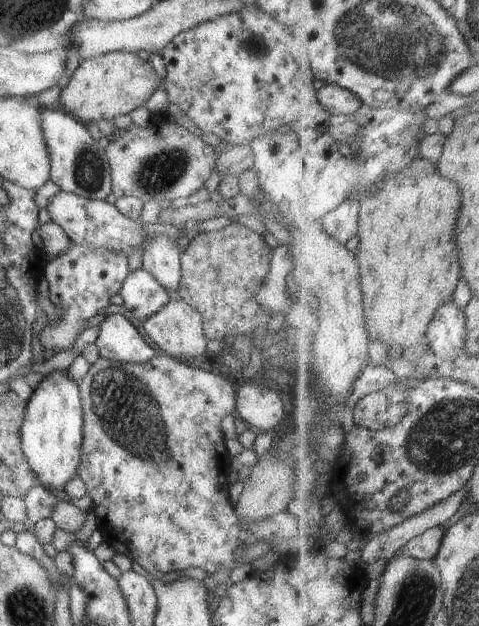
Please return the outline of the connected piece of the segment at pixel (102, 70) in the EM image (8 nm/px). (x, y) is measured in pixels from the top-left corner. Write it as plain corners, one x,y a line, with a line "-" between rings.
127,51
106,52
80,60
68,81
61,85
56,106
74,116
80,123
87,125
93,121
127,114
145,101
161,87
161,79
156,67
148,60
138,58

